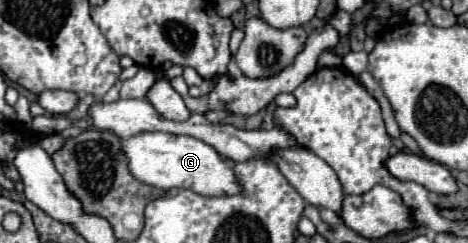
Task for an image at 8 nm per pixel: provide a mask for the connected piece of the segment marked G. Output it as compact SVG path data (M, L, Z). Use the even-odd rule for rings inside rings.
M140 132L122 140L122 152L128 158L128 170L136 180L158 186L162 190L192 188L198 194L208 196L236 194L236 190L240 190L240 186L236 186L236 178L232 178L232 166L228 166L228 160L222 158L212 146L192 136L176 136L168 132Z

